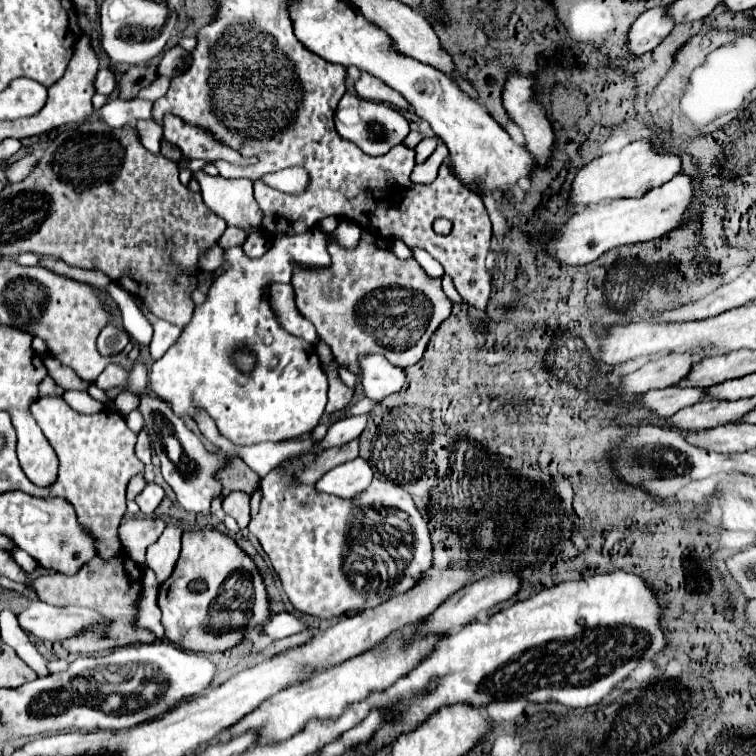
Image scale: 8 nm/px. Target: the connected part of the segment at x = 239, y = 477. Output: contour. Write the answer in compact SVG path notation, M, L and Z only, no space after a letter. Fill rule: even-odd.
M226 458L230 466L226 470L218 470L218 482L222 482L222 496L228 496L234 490L242 490L252 494L260 482L260 476L250 470L240 458Z

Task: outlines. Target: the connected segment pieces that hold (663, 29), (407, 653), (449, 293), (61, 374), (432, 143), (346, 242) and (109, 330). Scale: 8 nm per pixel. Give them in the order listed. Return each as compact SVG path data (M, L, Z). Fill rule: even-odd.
M654 6L646 10L630 28L630 54L640 56L654 50L672 32L674 24L676 22L670 22L670 18L666 18L666 6Z
M402 626L402 630L394 630L386 642L376 646L374 650L368 650L366 654L358 654L358 658L350 658L350 662L342 662L342 666L332 666L330 670L324 670L316 676L312 676L308 682L294 684L286 690L280 690L274 698L268 698L254 710L254 714L248 714L238 722L238 726L232 726L230 730L224 730L218 738L230 738L230 734L242 734L242 730L258 730L258 742L256 744L270 744L270 742L282 742L284 738L292 738L310 722L310 718L338 718L346 706L352 706L354 702L364 702L370 698L374 690L386 690L386 686L392 686L402 674L408 674L418 666L418 658L426 658L430 650L442 640L442 638L426 638L426 642L414 642L410 650L398 650L394 642L398 638L414 634L414 626Z
M444 274L442 276L442 288L446 296L452 302L452 304L457 304L462 302L462 298L456 291L451 277L448 276L447 274Z
M44 356L44 366L48 370L48 374L54 378L54 382L64 388L64 390L80 390L86 392L88 386L92 386L94 382L82 382L82 378L78 378L78 374L74 374L74 370L66 368L64 364L60 364L56 358L52 356Z
M434 136L434 138L424 138L424 140L416 146L416 160L418 160L418 162L424 162L424 160L434 152L436 144L438 144L438 138L436 138L436 136Z
M342 220L340 226L332 232L332 238L340 244L340 246L346 246L346 248L352 248L352 246L358 246L360 242L360 234L362 234L362 228L354 222L348 222L348 220Z
M106 326L98 336L98 352L102 356L114 356L114 354L120 354L128 342L130 342L130 338L124 330Z

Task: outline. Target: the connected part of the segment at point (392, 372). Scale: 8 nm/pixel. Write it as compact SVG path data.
M382 354L362 356L360 366L362 386L368 398L384 400L406 384L406 370L400 366L392 366L386 358L382 358Z

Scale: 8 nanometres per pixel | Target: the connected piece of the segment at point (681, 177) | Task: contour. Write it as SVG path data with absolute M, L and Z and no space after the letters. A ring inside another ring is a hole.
M680 172L666 184L648 190L640 198L620 198L620 200L586 206L584 210L578 208L572 214L572 218L560 230L556 230L554 238L546 246L546 252L570 266L588 264L594 262L600 254L618 248L622 244L654 240L676 228L682 228L686 224L686 212L694 200L692 182L694 180L690 174Z

